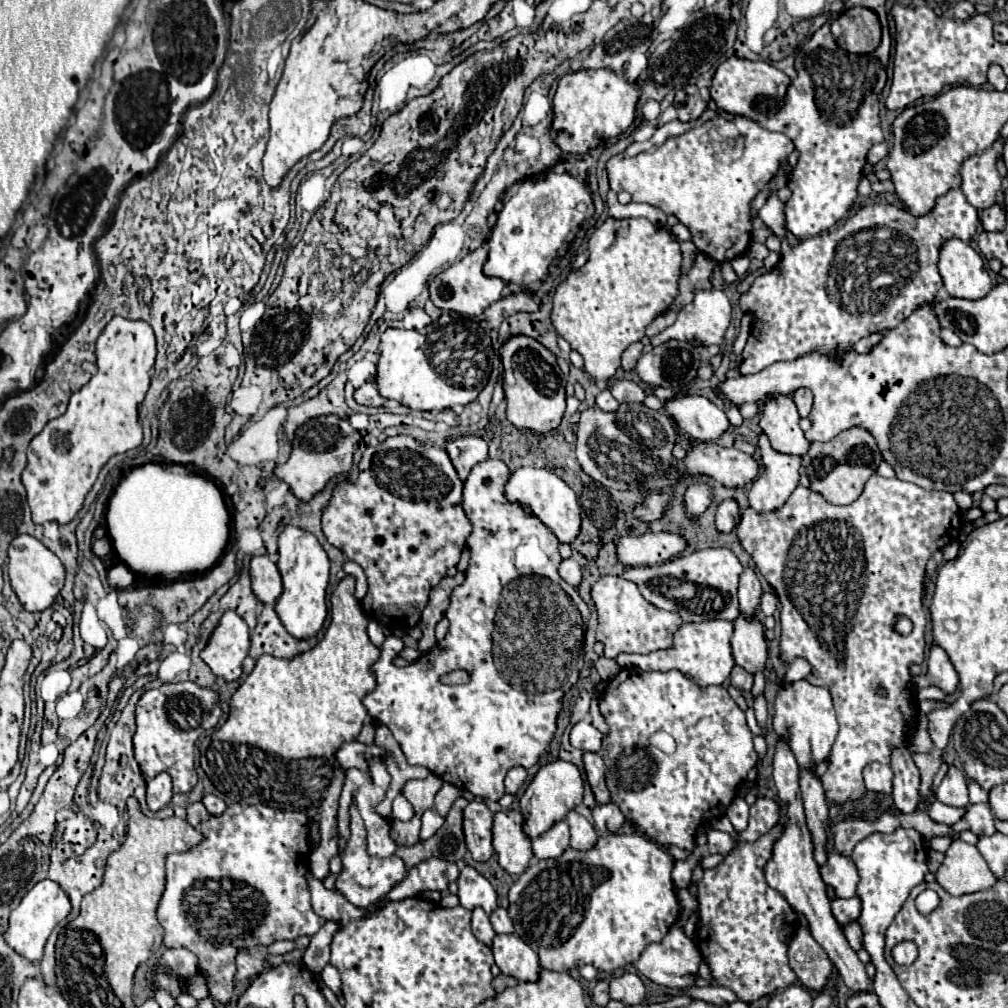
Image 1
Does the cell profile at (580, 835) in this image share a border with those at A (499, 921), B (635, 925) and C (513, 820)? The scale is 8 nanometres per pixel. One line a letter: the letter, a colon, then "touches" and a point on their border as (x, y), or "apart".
A: apart
B: touches (586, 849)
C: apart

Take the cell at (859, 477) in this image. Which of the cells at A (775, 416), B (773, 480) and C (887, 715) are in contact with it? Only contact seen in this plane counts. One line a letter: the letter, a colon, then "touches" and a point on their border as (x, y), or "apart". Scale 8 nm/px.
A: touches (808, 451)
B: touches (798, 471)
C: touches (834, 503)

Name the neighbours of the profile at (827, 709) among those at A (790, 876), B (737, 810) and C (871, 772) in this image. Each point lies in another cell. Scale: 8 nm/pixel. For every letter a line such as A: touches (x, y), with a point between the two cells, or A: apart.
A: touches (791, 753)
B: apart
C: apart

